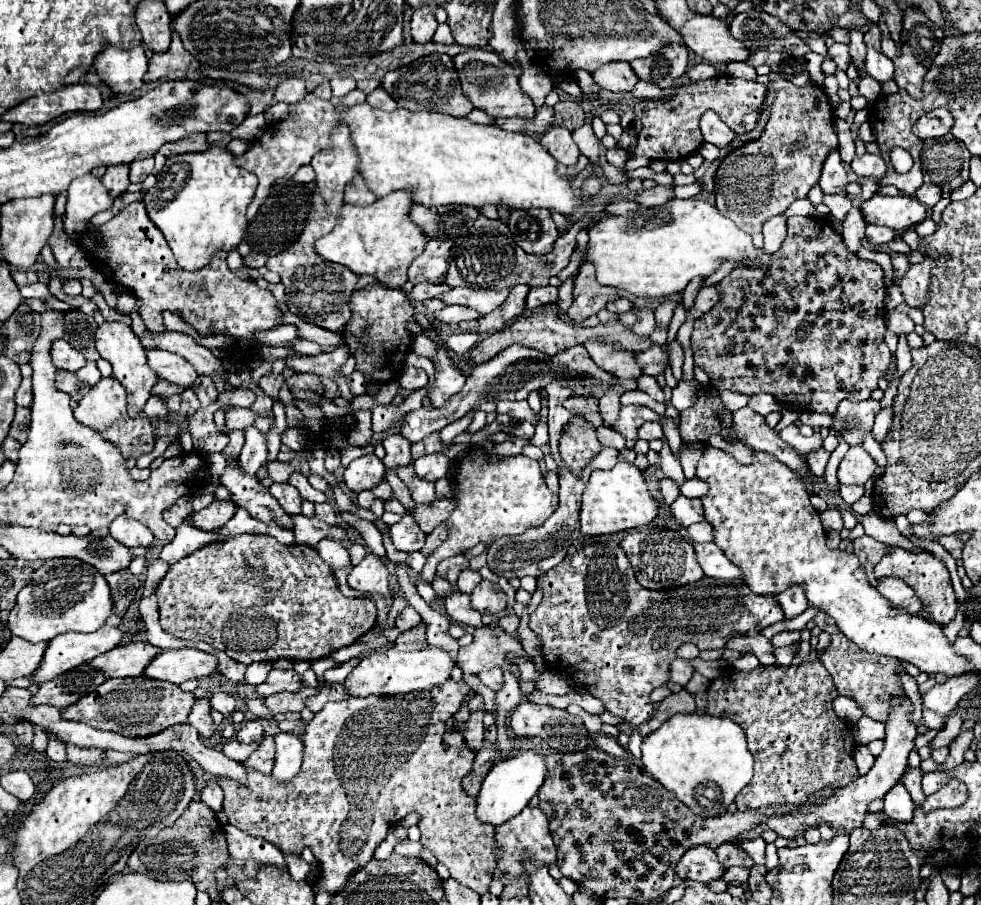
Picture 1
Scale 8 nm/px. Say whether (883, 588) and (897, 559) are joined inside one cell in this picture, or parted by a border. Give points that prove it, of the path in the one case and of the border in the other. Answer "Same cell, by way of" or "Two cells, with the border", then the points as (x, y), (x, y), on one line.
Two cells, with the border (878, 580), (893, 576), (902, 579), (907, 585), (910, 585), (925, 606), (923, 614)

